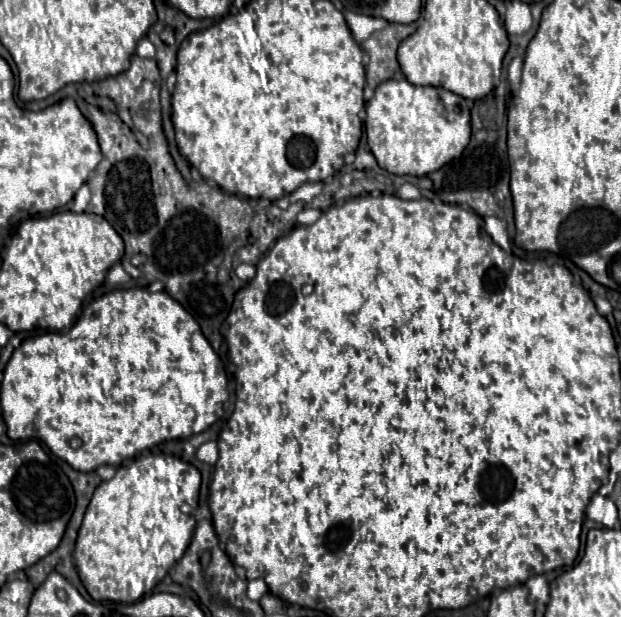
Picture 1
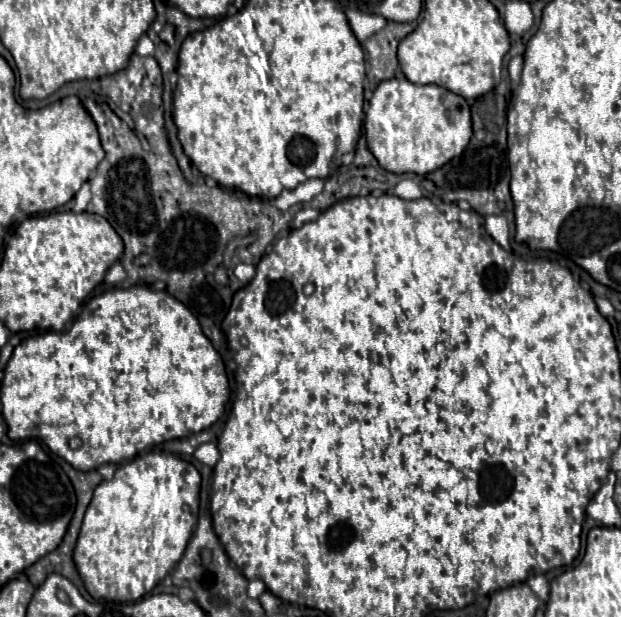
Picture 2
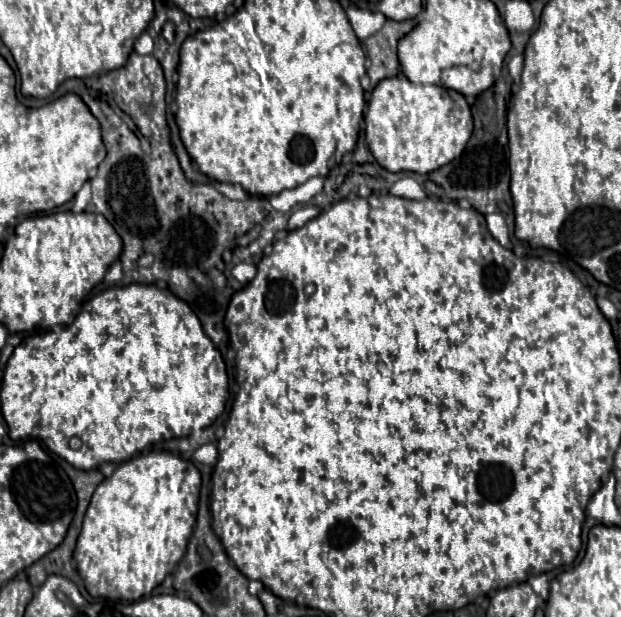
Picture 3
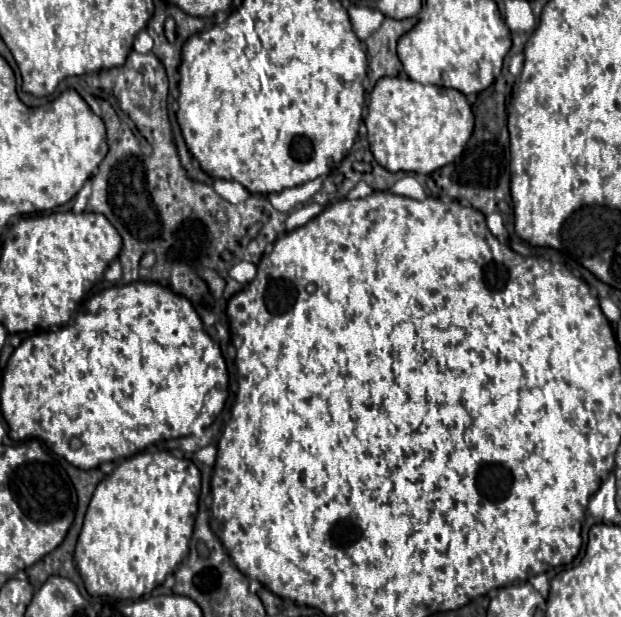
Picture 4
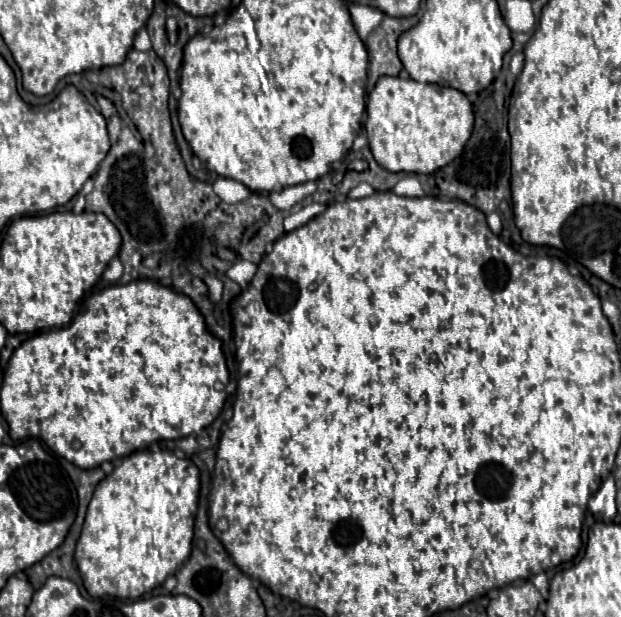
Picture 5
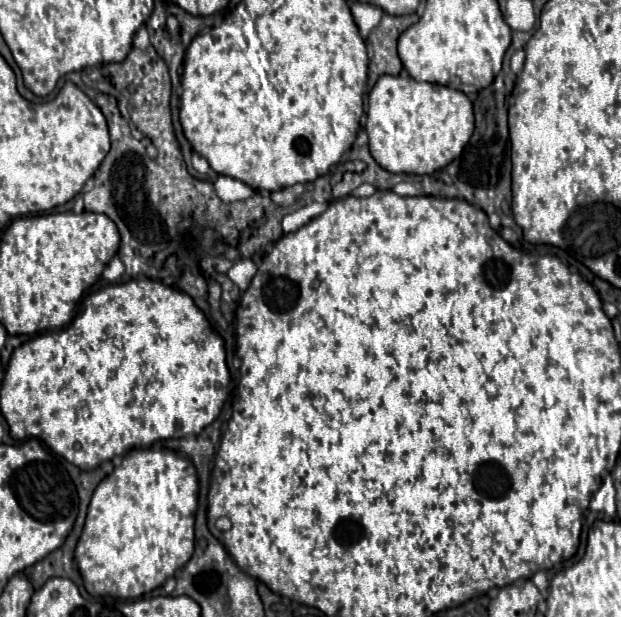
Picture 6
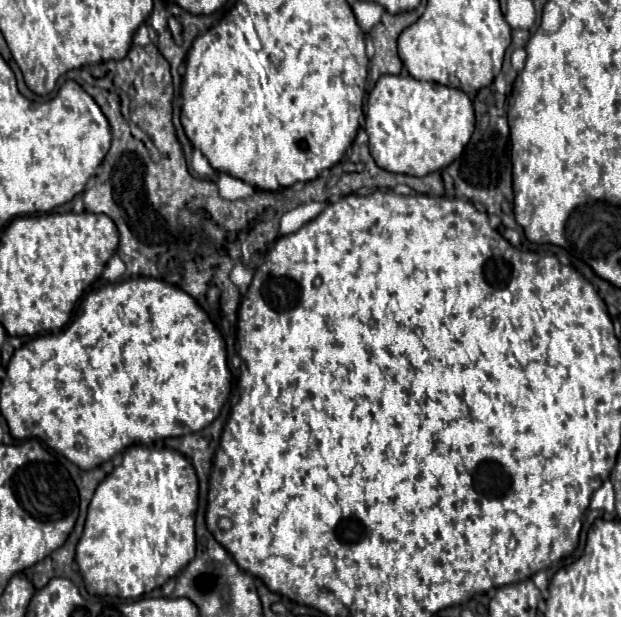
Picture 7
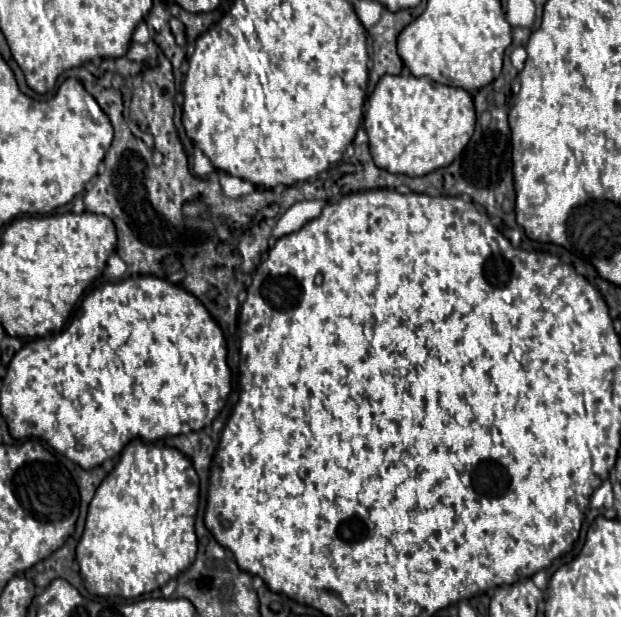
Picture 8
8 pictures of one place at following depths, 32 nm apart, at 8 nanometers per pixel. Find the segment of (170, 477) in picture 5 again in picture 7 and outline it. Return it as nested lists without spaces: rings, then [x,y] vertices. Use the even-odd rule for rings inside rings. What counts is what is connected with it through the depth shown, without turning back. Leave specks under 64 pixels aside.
[[[132,444],[122,454],[122,462],[108,474],[94,492],[88,506],[84,534],[75,550],[84,586],[94,596],[116,596],[136,600],[154,588],[164,586],[172,576],[184,570],[196,556],[194,514],[198,508],[198,476],[192,462],[176,450]]]

